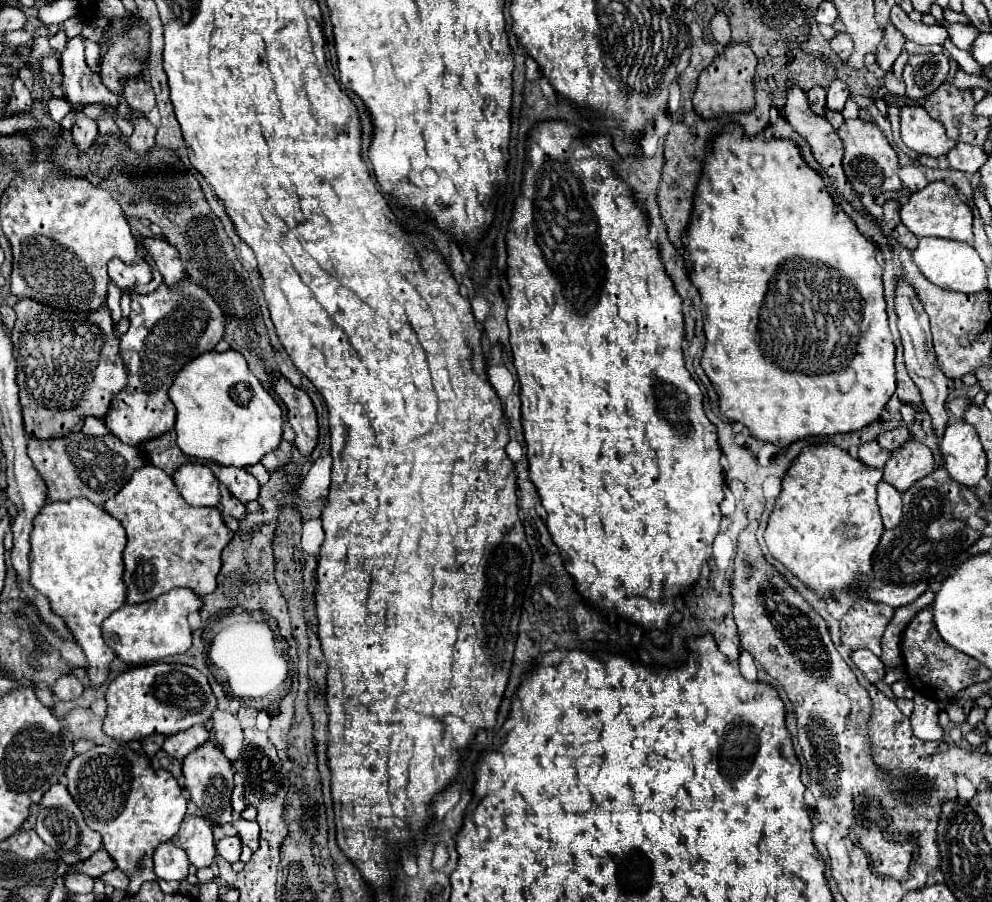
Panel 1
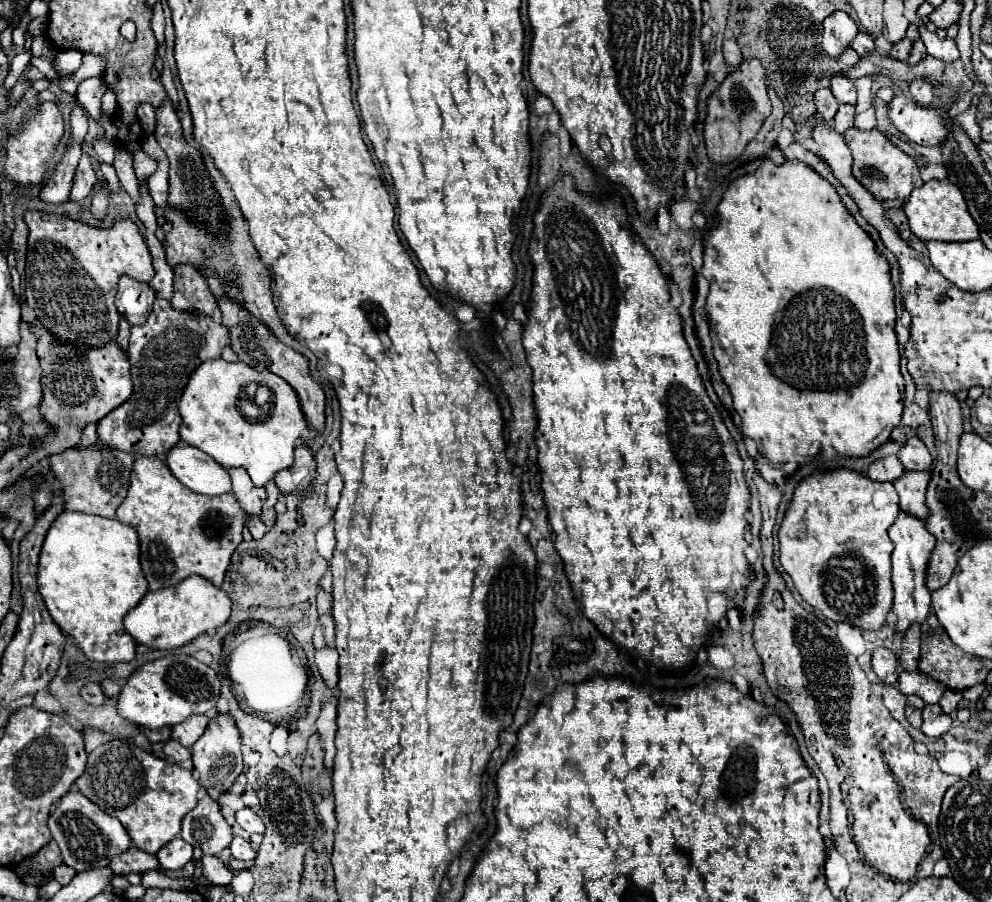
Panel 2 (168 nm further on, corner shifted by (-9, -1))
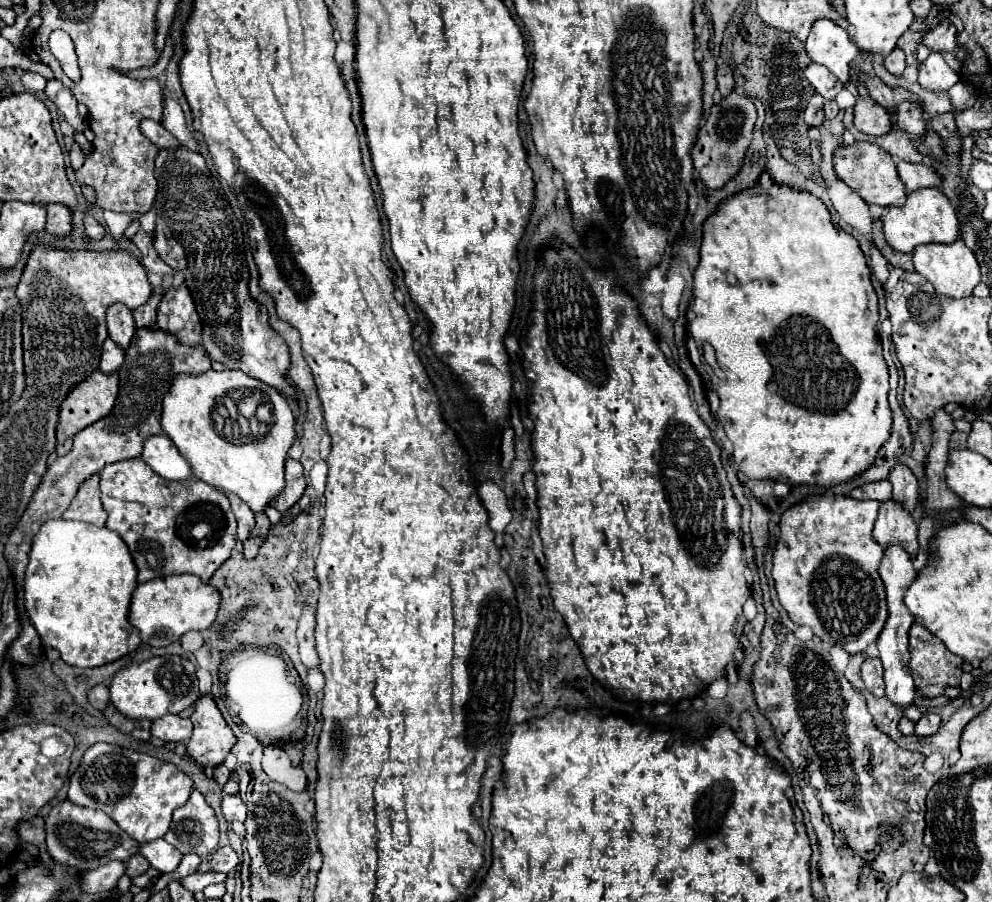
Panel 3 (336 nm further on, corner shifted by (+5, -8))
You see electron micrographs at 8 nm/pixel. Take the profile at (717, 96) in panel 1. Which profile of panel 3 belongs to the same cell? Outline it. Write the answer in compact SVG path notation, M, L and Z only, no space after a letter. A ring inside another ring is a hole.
M736 90L728 96L724 96L722 102L712 108L710 118L698 132L696 146L692 148L694 170L700 174L702 182L708 188L724 186L740 170L746 148L750 146L750 140L752 140L752 128L754 128L756 118L758 118L756 106L750 100L750 96L740 94Z

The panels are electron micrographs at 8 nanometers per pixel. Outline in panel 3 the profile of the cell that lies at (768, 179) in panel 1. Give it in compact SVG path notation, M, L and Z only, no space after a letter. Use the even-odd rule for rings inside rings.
M760 184L752 186L752 188L746 188L746 190L740 190L732 196L728 196L726 200L720 202L720 206L712 212L712 216L706 218L704 226L702 226L702 248L700 248L700 264L694 272L694 314L696 314L696 320L690 322L690 330L694 334L696 340L700 342L710 342L716 350L716 360L718 360L718 366L726 372L726 380L720 382L720 380L712 380L714 382L714 392L720 396L720 408L718 408L718 416L720 416L720 422L726 430L726 436L732 440L734 444L734 460L738 464L738 468L748 476L748 478L756 478L756 480L782 480L782 482L792 482L792 484L818 484L818 486L832 486L832 484L840 484L840 482L846 482L850 478L854 478L856 474L864 472L866 468L872 466L874 458L876 458L876 452L878 448L888 440L890 436L890 426L892 426L892 410L888 406L888 366L886 366L886 360L882 356L882 342L878 338L878 332L876 332L876 324L878 324L878 298L876 298L876 292L874 292L874 286L872 286L872 280L870 280L870 268L866 264L866 258L864 258L864 252L860 250L858 246L858 240L850 234L846 234L844 230L840 230L838 226L832 224L832 218L830 218L830 212L828 208L824 206L824 202L816 196L812 196L808 190L796 190L796 188L790 188L790 186L784 186L784 184L774 184L770 188L762 188Z

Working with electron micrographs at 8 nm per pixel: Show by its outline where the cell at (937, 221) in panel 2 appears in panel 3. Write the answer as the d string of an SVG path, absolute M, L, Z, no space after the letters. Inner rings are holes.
M938 188L914 190L912 194L908 194L908 200L904 206L890 206L882 222L884 222L886 242L900 252L912 252L916 246L928 244L928 242L952 244L954 240L958 240L958 232L960 232L956 210L950 204L950 200L944 198L944 194L940 194Z

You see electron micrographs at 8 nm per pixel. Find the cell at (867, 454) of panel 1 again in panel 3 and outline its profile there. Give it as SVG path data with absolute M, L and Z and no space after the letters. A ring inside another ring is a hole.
M888 480L870 482L870 484L854 488L850 492L850 496L858 498L858 500L878 500L878 502L884 502L884 500L892 498L892 484Z

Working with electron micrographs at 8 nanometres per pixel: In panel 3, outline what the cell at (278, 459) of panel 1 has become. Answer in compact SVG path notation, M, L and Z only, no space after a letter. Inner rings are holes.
M288 458L286 460L286 486L282 490L282 494L278 494L270 506L274 506L278 512L286 512L290 506L294 506L300 496L304 494L306 488L306 480L304 480L304 468L298 460Z

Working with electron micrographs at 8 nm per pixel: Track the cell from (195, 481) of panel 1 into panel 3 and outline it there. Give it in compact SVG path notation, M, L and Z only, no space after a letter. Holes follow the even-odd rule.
M166 434L152 436L144 442L142 460L164 480L172 482L184 482L188 478L194 478L188 460L178 452L174 442L166 438Z

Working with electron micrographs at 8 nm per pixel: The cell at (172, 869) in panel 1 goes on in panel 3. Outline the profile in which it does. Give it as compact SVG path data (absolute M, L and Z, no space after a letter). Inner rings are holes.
M154 840L154 842L148 842L144 846L140 846L140 854L150 862L150 866L154 870L158 870L160 874L172 874L178 864L180 864L180 858L182 854L172 846L168 844L166 840Z

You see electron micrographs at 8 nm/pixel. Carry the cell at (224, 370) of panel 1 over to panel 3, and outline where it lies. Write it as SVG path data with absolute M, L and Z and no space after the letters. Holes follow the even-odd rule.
M208 370L200 376L180 374L174 378L170 392L162 402L162 430L190 462L194 476L208 482L210 486L240 496L252 508L252 512L264 512L268 502L284 490L286 452L296 440L294 424L296 422L290 404L284 400L284 396L276 388L250 378L240 370ZM240 388L266 392L272 402L274 422L272 430L268 430L268 438L262 438L260 442L248 442L244 446L232 446L232 442L224 442L224 438L212 430L212 406L216 406L216 398L220 398L220 394Z

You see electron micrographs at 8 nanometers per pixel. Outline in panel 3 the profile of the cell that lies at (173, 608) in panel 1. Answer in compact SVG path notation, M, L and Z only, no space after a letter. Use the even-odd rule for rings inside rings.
M174 574L170 578L156 578L152 582L144 582L134 590L130 604L130 624L140 632L142 644L162 648L172 642L178 642L182 634L190 630L206 630L214 624L218 614L220 596L218 590L210 584L204 584L200 578L192 574Z

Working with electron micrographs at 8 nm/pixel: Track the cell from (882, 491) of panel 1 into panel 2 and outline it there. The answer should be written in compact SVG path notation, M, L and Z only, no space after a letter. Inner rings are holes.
M898 515L896 523L890 527L890 539L894 543L892 553L892 583L894 583L894 607L896 613L896 635L904 637L910 625L922 625L930 613L930 591L926 587L926 569L930 561L930 553L934 551L936 539L930 537L930 532L925 528L924 521L911 515Z

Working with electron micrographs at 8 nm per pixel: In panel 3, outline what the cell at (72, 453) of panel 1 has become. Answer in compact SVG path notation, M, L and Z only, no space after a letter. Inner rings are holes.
M94 474L90 480L86 480L80 486L72 504L62 514L64 520L82 520L82 522L90 522L96 526L104 526L106 512L104 512L102 502L100 502L98 482L100 482L100 474Z

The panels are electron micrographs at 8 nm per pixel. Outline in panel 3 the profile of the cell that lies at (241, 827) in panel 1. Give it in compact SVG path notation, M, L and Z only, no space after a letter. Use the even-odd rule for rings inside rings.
M226 796L222 800L222 814L224 814L228 824L244 822L246 820L246 806L240 800L240 796Z

